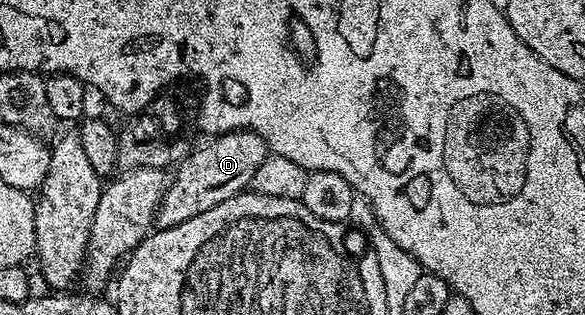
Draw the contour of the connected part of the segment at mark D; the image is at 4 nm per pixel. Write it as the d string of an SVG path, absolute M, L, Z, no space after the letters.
M228 132L225 136L213 136L204 144L193 147L192 154L181 160L171 177L168 193L156 211L154 221L157 229L178 226L178 222L190 222L198 214L210 210L210 206L218 206L218 202L226 202L226 198L234 198L251 185L254 174L270 149L255 132Z

